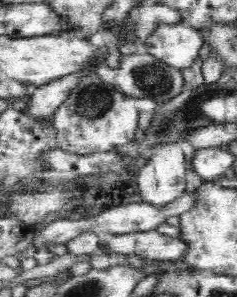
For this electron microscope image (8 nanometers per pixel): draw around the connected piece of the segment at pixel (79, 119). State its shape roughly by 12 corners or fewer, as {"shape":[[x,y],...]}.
{"shape":[[85,77],[52,119],[79,155],[133,141],[135,97]]}

